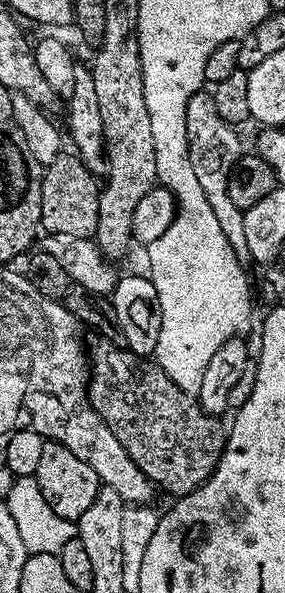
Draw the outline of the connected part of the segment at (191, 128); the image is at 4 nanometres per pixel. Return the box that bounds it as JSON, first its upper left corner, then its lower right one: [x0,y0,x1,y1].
[186,90,249,262]

